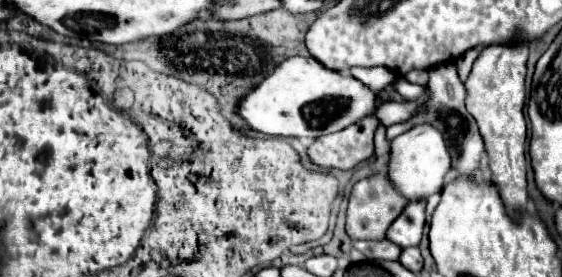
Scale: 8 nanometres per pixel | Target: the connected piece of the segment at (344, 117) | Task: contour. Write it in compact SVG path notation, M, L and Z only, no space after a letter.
M290 57L280 63L240 103L240 115L248 127L266 135L322 137L336 133L376 111L376 93L352 75L326 69L314 57Z

